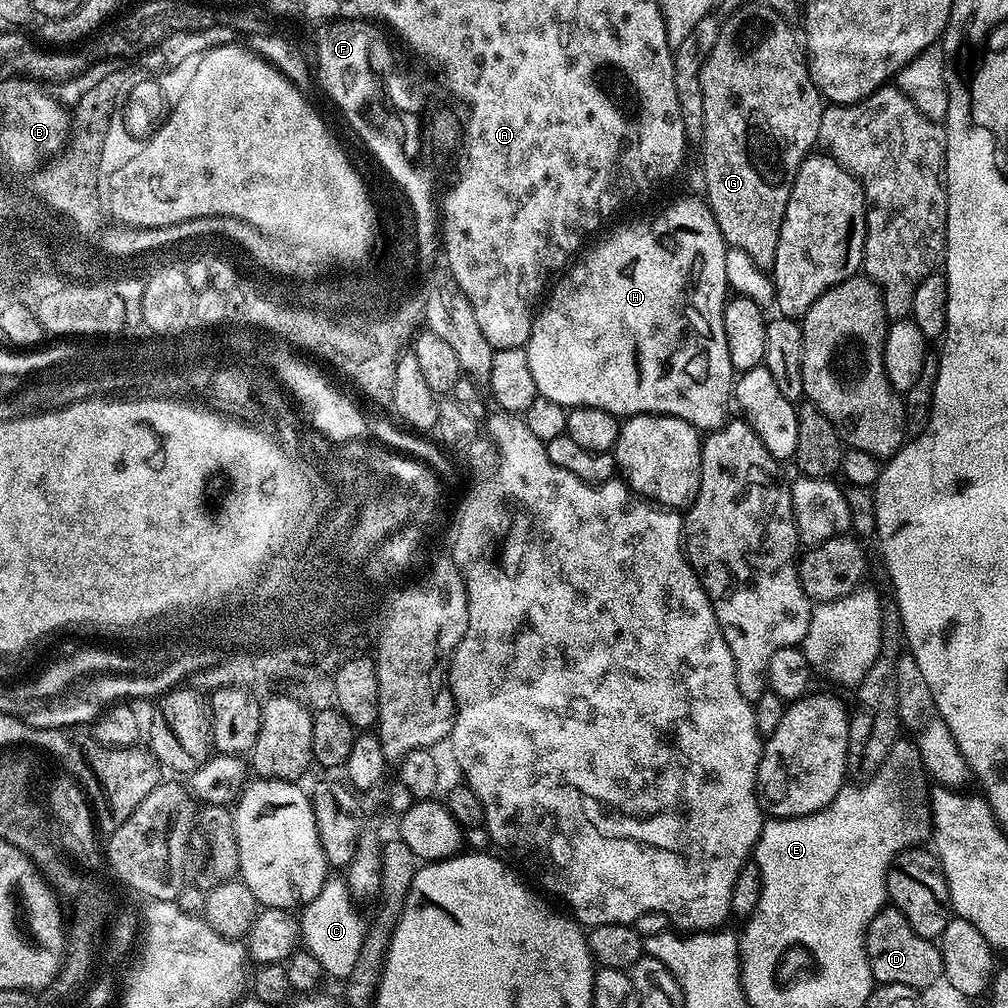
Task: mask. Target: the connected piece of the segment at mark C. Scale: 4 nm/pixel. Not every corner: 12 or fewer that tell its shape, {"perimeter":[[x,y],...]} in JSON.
{"perimeter":[[329,877],[299,913],[301,943],[325,975],[351,974],[367,921]]}

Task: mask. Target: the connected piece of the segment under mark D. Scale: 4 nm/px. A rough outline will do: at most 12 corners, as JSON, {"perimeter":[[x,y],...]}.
{"perimeter":[[885,906],[864,949],[877,985],[923,990],[942,976],[940,949]]}

